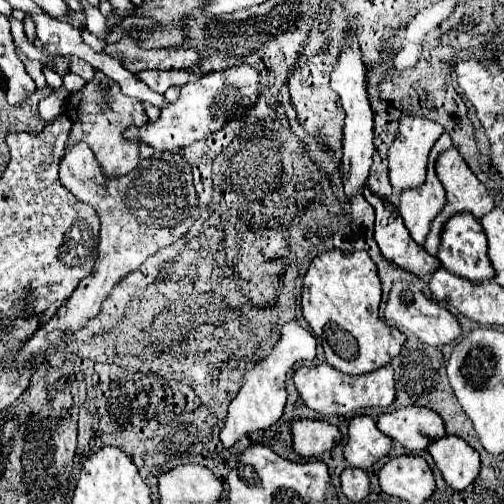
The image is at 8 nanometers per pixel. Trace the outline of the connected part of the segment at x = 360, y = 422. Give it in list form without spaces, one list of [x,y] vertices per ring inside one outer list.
[[[354,415],[348,423],[348,441],[344,447],[344,459],[350,467],[368,469],[378,459],[386,457],[392,449],[388,435],[378,431],[376,423],[368,415]]]

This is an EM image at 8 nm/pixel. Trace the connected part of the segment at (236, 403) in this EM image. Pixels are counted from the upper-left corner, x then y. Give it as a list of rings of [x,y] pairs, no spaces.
[[[298,321],[286,323],[282,327],[280,341],[262,361],[258,361],[252,369],[244,373],[244,383],[228,405],[228,415],[220,429],[220,439],[226,449],[230,449],[242,435],[268,429],[272,423],[276,423],[282,417],[282,411],[286,405],[284,381],[286,381],[288,369],[302,359],[314,359],[314,357],[316,357],[316,339],[312,337],[312,333],[306,331]]]

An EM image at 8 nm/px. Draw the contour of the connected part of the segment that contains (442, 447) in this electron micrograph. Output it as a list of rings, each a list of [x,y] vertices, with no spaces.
[[[456,435],[432,439],[432,443],[428,443],[428,453],[440,469],[444,481],[456,491],[464,491],[472,485],[480,471],[478,453]]]

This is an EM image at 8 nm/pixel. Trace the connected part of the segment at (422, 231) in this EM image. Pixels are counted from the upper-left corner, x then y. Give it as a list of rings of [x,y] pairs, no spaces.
[[[444,131],[444,135],[438,139],[438,143],[434,143],[434,147],[430,151],[428,169],[426,169],[428,171],[426,183],[422,183],[422,187],[412,187],[412,189],[406,189],[400,193],[398,211],[404,219],[406,229],[410,231],[410,237],[418,245],[424,245],[424,239],[430,231],[432,219],[442,211],[442,207],[446,203],[446,191],[444,191],[440,179],[436,177],[434,161],[438,157],[438,153],[448,147],[452,147],[452,139]]]

